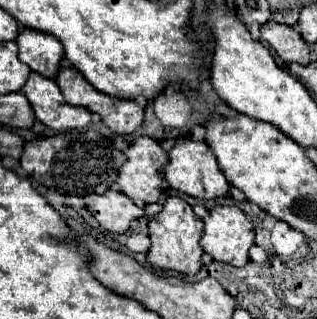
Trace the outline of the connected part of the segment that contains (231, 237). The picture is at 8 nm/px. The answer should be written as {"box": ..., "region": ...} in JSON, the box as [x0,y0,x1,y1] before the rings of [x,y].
{"box":[200,206,254,266],"region":[[[214,206],[208,210],[200,246],[214,260],[244,266],[252,242],[254,224],[238,206]]]}

